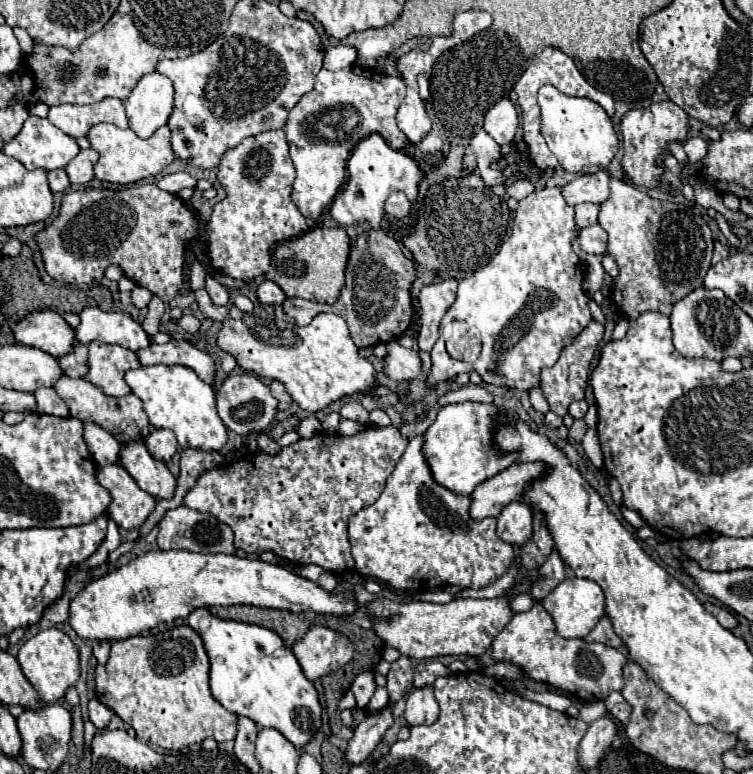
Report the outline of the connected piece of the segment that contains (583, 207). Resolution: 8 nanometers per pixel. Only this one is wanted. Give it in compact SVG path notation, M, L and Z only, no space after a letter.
M579 204L575 206L575 214L577 214L577 226L585 228L597 222L599 216L599 206L597 204Z

